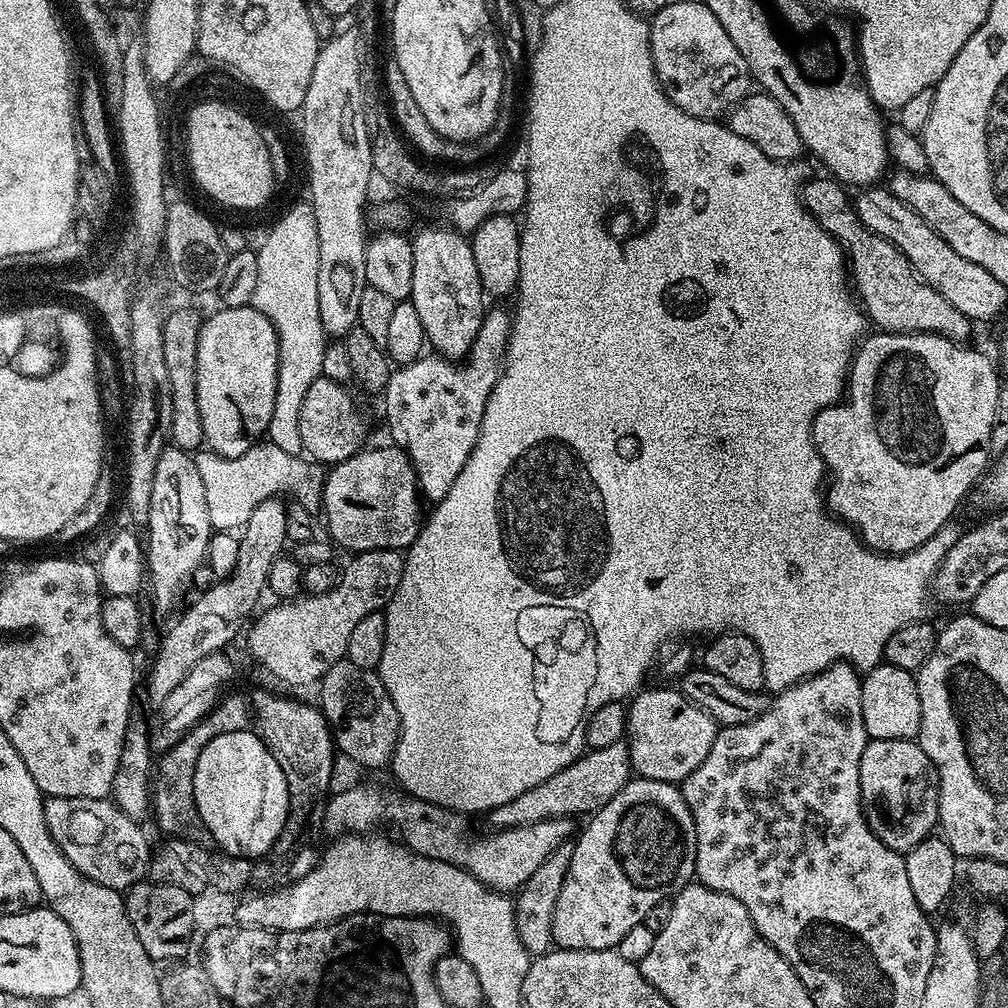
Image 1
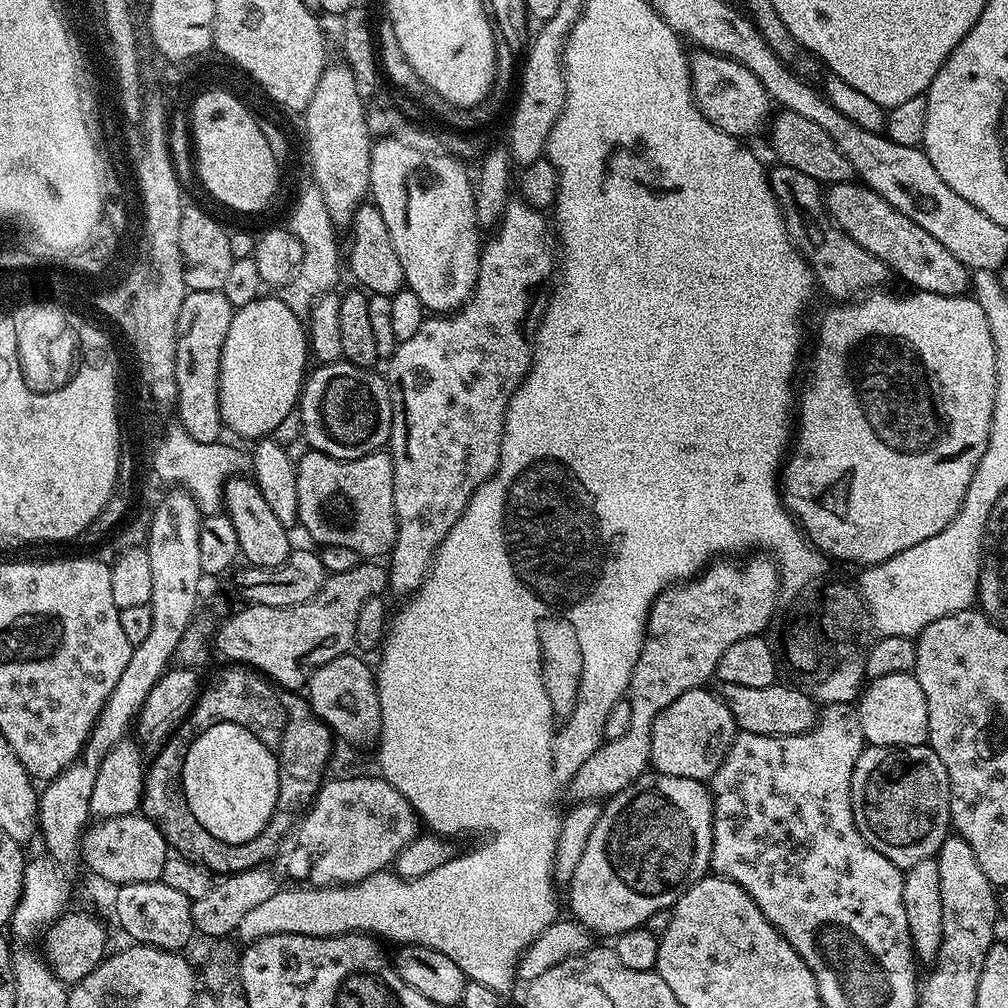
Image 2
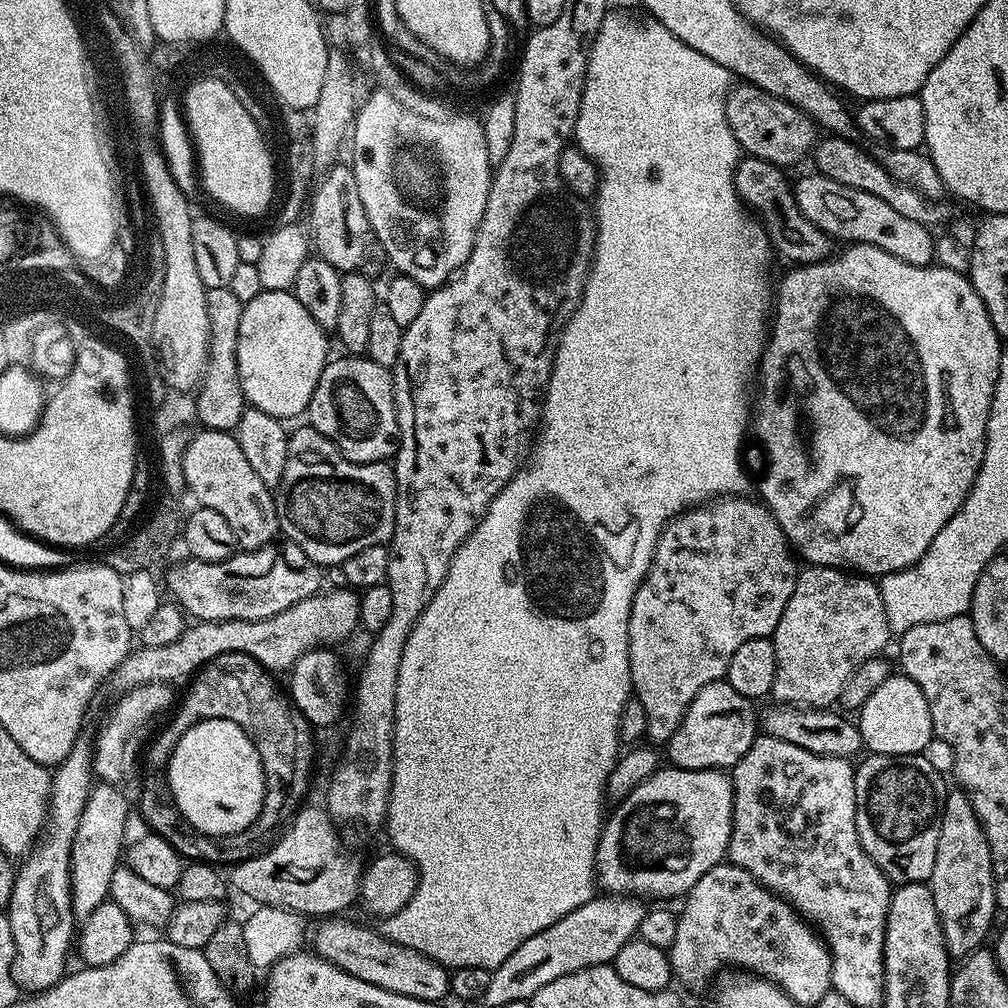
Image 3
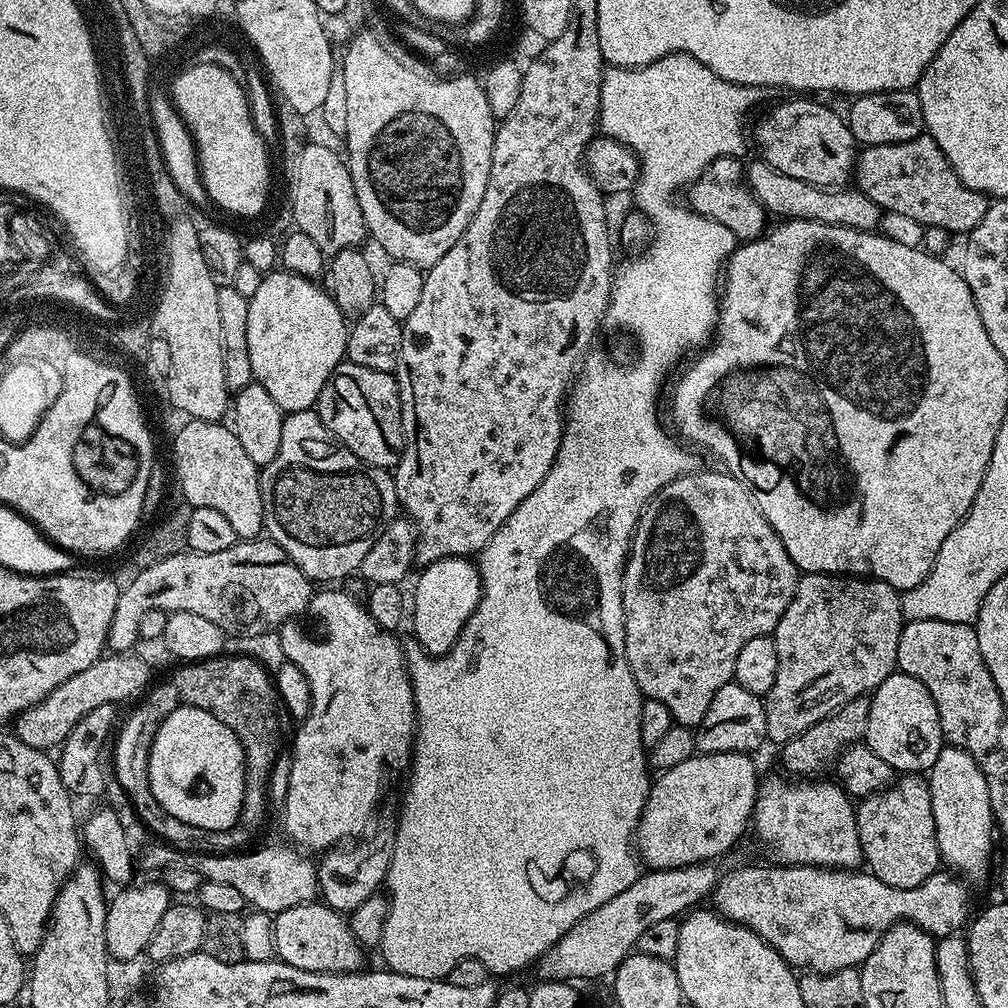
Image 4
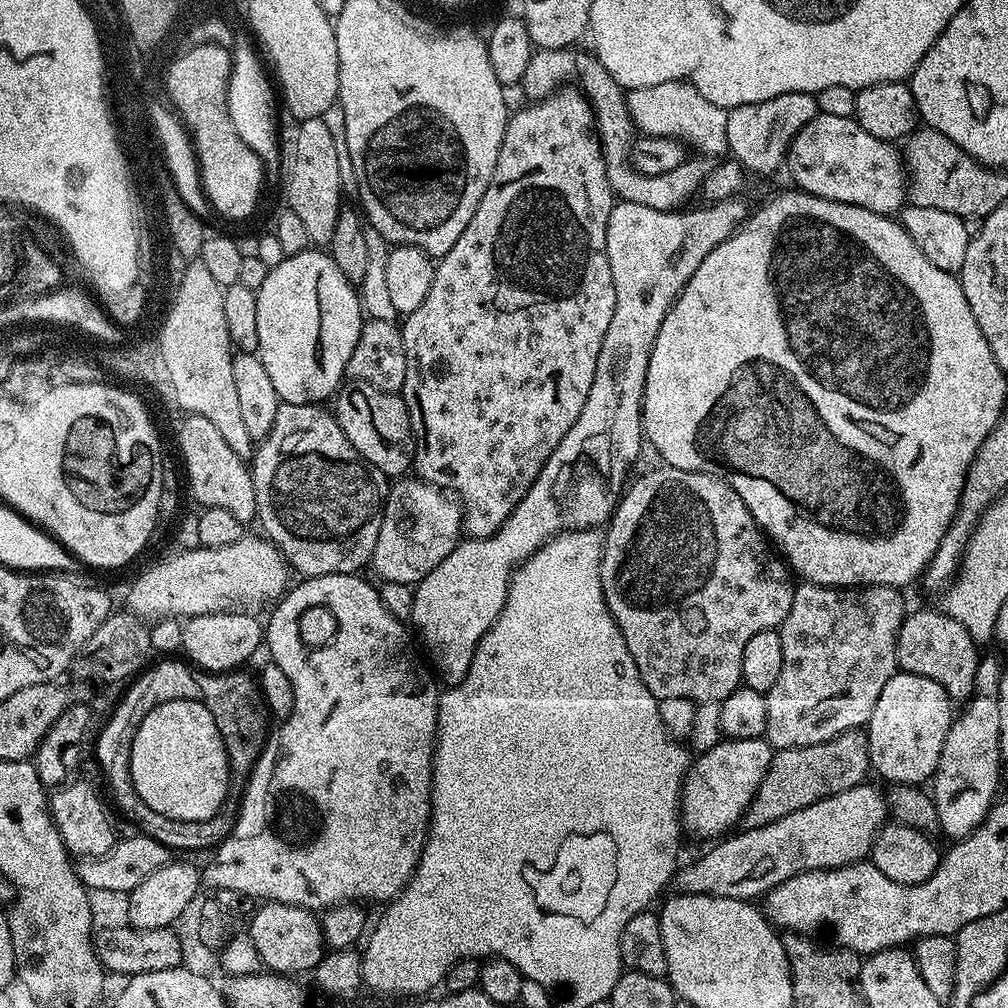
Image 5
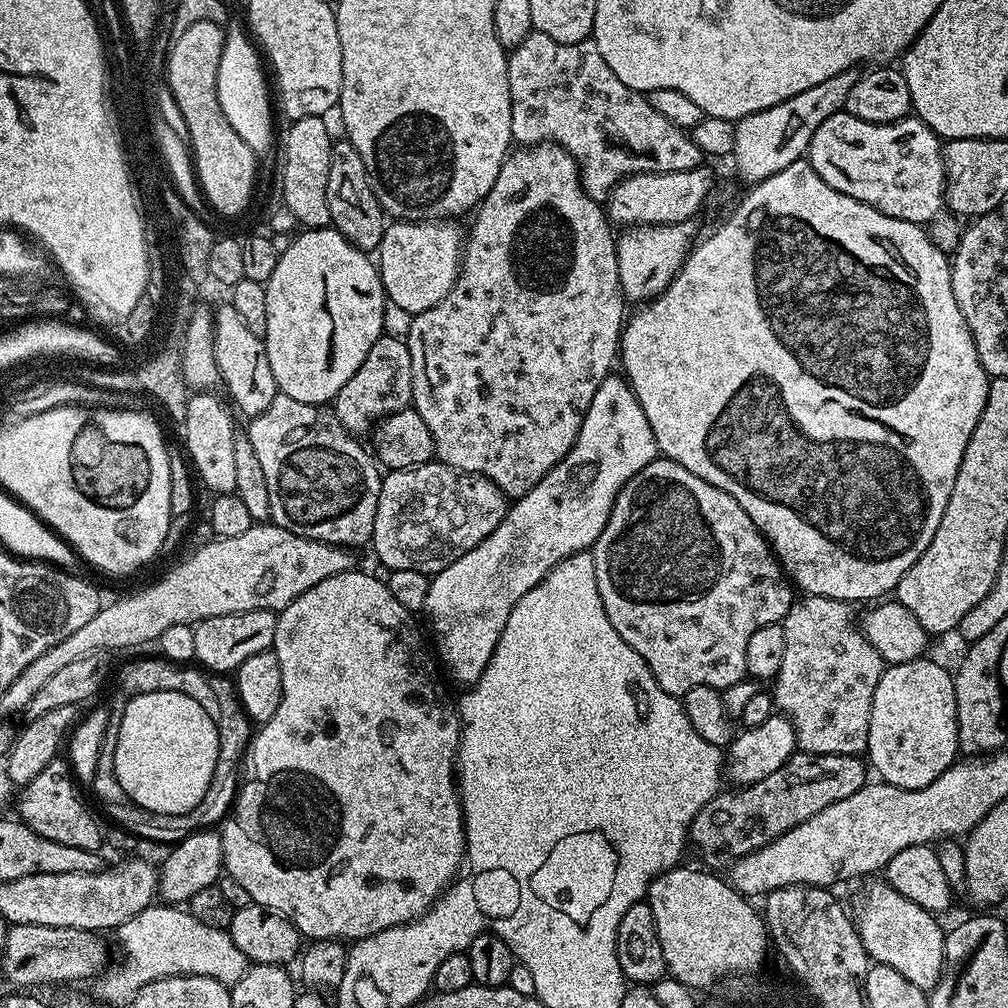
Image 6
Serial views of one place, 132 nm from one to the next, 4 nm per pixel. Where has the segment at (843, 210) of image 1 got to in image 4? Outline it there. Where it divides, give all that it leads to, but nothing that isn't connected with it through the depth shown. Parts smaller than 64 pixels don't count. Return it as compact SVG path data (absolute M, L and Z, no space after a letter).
M723 156L710 162L710 166L706 166L706 170L702 170L698 179L688 185L686 195L688 195L687 207L726 226L726 230L730 230L730 234L734 234L737 241L756 240L766 231L764 205L758 202L758 198L754 198L754 194L748 188L746 164L743 159L735 156Z

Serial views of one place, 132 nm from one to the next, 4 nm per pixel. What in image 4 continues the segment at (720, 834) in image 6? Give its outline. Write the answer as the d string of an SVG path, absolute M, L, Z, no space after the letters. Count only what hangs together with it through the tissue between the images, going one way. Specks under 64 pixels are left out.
M859 696L846 702L832 715L822 722L810 726L810 730L802 730L794 738L790 738L779 749L780 764L783 771L792 778L816 778L833 767L840 759L842 753L851 744L859 744L866 734L866 722L870 722L871 699L868 696Z

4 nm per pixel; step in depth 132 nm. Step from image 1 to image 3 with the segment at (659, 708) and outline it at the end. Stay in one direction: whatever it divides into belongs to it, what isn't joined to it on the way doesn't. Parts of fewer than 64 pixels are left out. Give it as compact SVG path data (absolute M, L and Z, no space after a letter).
M727 679L715 680L702 690L690 702L678 730L667 742L666 751L671 767L686 770L710 770L719 768L731 770L750 750L758 735L758 712L753 701L747 700L734 686L728 684Z

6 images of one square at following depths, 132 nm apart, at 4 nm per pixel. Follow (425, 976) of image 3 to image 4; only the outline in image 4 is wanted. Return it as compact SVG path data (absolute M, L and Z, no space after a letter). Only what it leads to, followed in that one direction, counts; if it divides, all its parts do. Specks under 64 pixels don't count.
M323 902L290 906L290 910L275 913L272 946L275 959L298 966L298 970L359 972L365 967L365 949L354 938L347 919Z

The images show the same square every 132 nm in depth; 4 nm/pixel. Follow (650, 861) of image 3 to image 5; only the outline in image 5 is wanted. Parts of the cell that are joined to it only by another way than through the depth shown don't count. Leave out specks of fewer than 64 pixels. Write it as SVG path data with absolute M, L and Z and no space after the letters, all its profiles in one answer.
M724 738L718 746L699 753L693 759L692 766L684 779L684 788L680 791L679 817L683 831L693 832L696 836L716 836L712 838L720 838L731 833L743 821L744 812L750 806L758 786L762 786L762 778L766 778L766 770L770 766L773 755L772 745L764 738L742 738L741 740Z

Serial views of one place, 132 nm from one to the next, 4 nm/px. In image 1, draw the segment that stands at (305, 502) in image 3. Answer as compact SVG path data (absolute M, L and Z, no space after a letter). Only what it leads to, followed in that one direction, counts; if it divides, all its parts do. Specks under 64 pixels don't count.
M365 447L327 469L322 517L328 523L331 543L349 548L349 553L383 548L406 550L420 533L422 493L416 483L416 471L401 448L387 447Z

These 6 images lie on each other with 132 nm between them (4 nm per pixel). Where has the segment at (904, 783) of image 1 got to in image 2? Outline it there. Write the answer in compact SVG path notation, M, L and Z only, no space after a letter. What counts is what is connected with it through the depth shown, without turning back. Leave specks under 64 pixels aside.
M927 744L909 748L865 747L858 758L852 775L852 809L856 828L866 838L866 842L878 854L886 854L894 866L907 870L918 866L918 862L931 860L939 852L942 842L950 834L952 815L950 814L950 778L942 758L934 754Z

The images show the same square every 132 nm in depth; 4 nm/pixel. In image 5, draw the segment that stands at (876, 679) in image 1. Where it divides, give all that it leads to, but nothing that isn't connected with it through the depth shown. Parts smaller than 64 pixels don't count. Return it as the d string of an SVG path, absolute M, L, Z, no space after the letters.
M897 670L890 682L882 686L874 714L870 714L866 725L871 771L892 784L920 786L931 781L953 719L954 702L938 682L913 672Z

